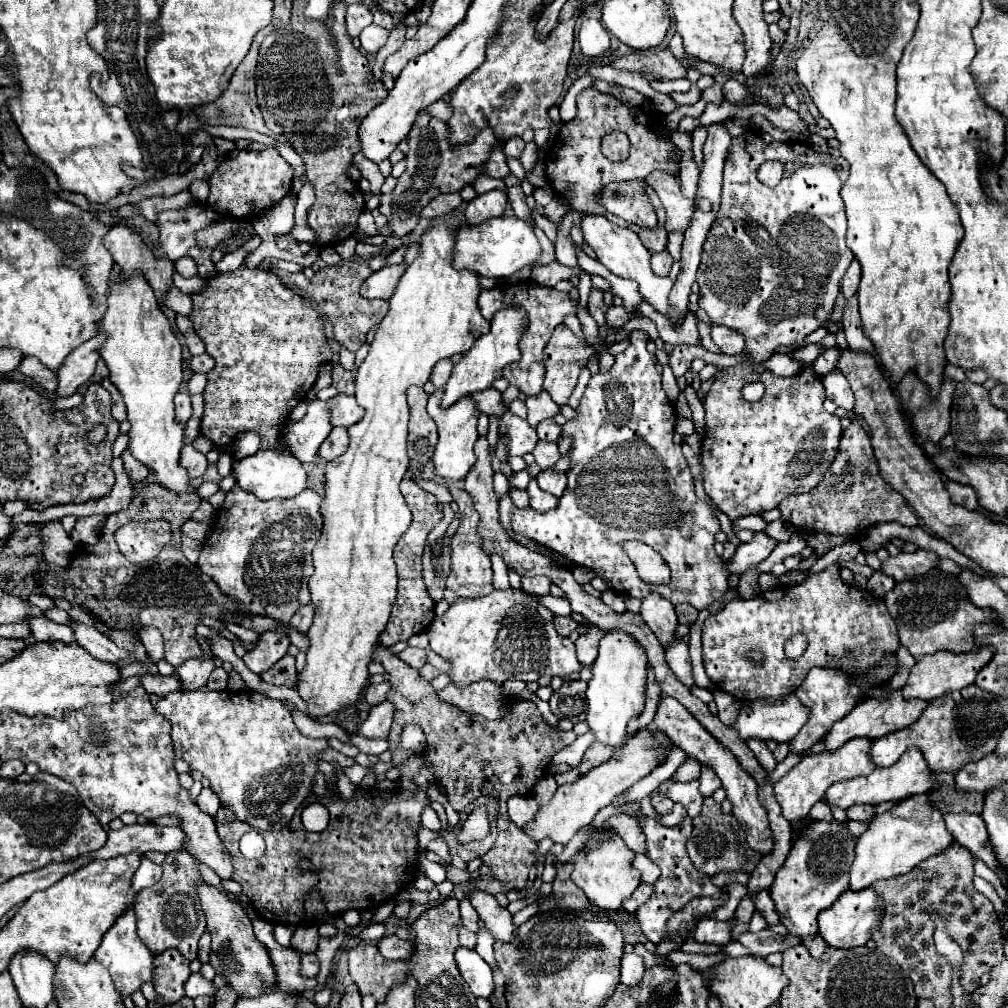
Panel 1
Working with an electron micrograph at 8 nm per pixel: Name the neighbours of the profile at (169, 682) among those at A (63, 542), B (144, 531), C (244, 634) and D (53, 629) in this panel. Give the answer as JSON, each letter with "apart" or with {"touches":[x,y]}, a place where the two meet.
{"A":"apart","B":"apart","C":"apart","D":"apart"}

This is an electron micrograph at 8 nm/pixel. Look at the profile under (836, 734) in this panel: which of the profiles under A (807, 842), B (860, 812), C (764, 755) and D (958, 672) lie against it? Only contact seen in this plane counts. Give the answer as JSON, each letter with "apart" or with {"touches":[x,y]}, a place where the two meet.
{"A":"apart","B":"apart","C":"apart","D":{"touches":[912,698]}}

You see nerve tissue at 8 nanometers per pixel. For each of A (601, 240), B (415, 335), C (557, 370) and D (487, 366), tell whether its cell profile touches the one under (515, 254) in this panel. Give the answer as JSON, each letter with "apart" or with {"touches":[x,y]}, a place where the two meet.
{"A":"apart","B":{"touches":[453,258]},"C":"apart","D":"apart"}

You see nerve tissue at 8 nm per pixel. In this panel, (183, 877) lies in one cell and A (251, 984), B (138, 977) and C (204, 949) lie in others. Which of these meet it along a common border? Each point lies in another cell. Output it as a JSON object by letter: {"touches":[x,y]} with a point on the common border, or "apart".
{"A":{"touches":[200,904]},"B":{"touches":[138,934]},"C":{"touches":[198,943]}}

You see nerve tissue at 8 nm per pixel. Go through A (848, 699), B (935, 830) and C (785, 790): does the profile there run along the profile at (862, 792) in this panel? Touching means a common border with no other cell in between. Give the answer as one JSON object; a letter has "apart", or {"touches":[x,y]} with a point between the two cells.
{"A":"apart","B":{"touches":[911,795]},"C":{"touches":[846,779]}}

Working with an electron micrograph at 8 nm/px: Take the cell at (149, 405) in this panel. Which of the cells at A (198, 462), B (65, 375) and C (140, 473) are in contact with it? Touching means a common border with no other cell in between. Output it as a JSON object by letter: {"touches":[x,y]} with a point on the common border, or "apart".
{"A":{"touches":[180,463]},"B":{"touches":[101,343]},"C":{"touches":[140,461]}}

